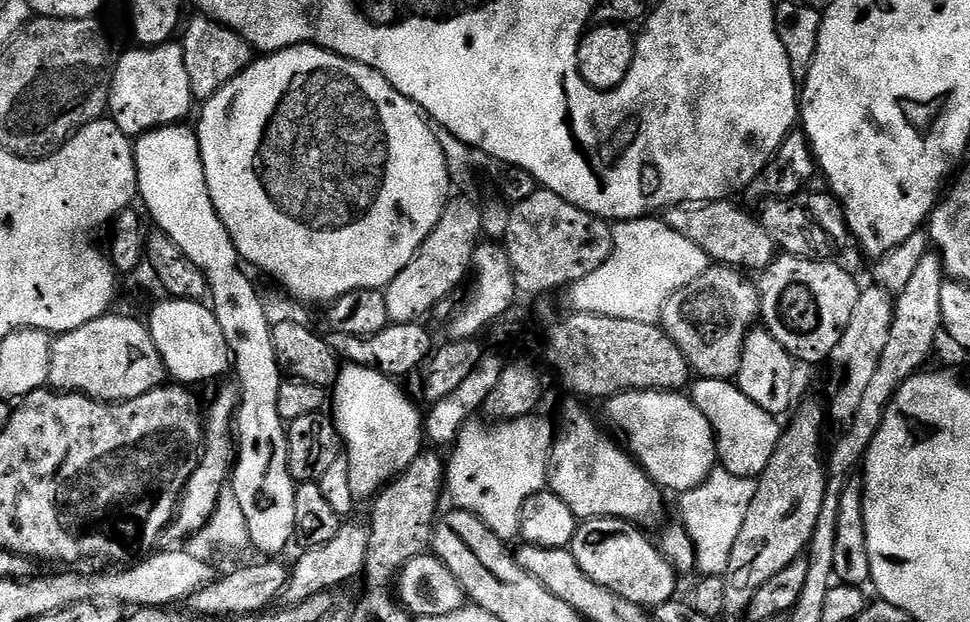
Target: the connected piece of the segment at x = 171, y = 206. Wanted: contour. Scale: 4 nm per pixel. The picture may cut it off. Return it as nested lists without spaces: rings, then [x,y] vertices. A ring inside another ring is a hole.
[[[170,124],[166,128],[156,128],[153,132],[146,132],[143,136],[135,141],[134,151],[136,154],[136,186],[138,189],[139,199],[144,199],[144,204],[148,207],[148,212],[152,215],[152,220],[156,223],[155,227],[168,236],[178,246],[178,250],[186,258],[190,258],[190,262],[194,262],[194,266],[198,266],[198,270],[204,275],[204,281],[208,283],[208,296],[210,297],[210,307],[218,326],[222,330],[222,338],[224,345],[228,348],[230,353],[230,364],[234,369],[236,368],[236,380],[240,383],[240,405],[237,403],[234,408],[234,463],[230,468],[230,491],[238,500],[239,506],[242,508],[242,515],[245,518],[245,526],[248,531],[249,545],[254,549],[257,548],[260,552],[265,552],[263,555],[268,558],[275,557],[276,552],[280,552],[289,543],[294,540],[294,494],[296,493],[296,484],[292,479],[292,475],[288,473],[288,446],[286,443],[286,421],[277,414],[275,410],[276,394],[280,389],[282,383],[282,369],[276,362],[276,351],[272,345],[272,329],[273,325],[268,324],[268,312],[264,309],[264,304],[260,301],[260,296],[256,293],[256,288],[252,285],[250,277],[244,273],[245,265],[242,263],[240,252],[234,246],[232,239],[229,238],[228,231],[221,223],[215,210],[212,206],[212,199],[209,198],[208,187],[204,178],[204,167],[200,158],[200,147],[196,141],[195,131],[191,127],[181,126],[180,124]]]

